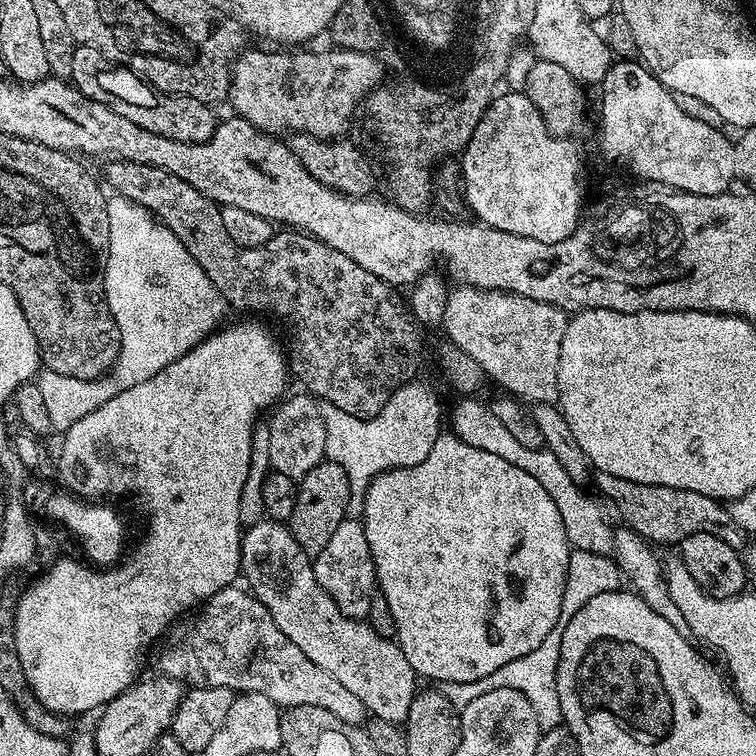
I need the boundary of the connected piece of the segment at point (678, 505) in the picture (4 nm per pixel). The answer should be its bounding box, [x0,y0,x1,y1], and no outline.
[594,472,746,550]

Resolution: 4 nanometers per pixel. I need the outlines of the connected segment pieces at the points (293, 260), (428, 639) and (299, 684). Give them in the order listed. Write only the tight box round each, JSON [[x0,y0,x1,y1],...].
[[103,158,424,419],[362,430,570,685],[159,586,366,725]]

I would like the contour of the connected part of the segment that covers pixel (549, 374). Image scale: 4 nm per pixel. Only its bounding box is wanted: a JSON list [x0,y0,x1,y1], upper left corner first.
[442,286,569,404]

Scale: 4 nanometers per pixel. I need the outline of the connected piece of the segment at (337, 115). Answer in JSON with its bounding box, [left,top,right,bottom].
[228,50,380,140]

